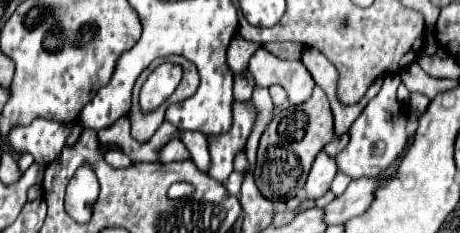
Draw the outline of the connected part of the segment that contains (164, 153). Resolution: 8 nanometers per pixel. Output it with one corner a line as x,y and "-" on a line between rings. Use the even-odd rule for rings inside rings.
171,139
167,145
159,149
159,163
173,163
173,161
183,161
191,157
185,145
179,139

